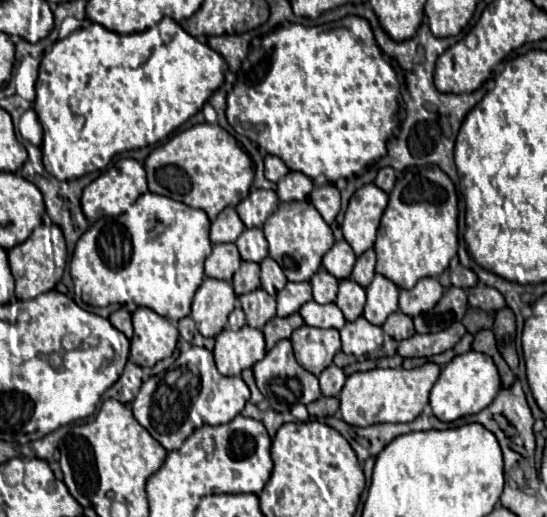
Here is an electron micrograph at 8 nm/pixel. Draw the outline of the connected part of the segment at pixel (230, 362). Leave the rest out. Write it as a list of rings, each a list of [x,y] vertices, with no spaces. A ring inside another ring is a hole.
[[[242,326],[240,330],[222,330],[216,336],[214,360],[224,376],[240,376],[244,368],[252,368],[266,356],[264,334],[258,328]]]

